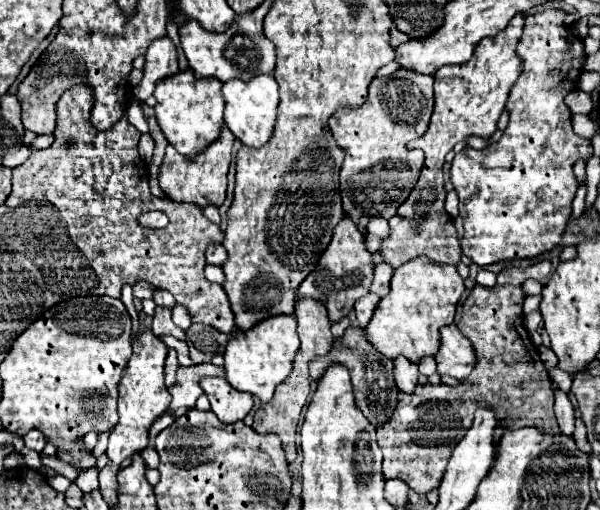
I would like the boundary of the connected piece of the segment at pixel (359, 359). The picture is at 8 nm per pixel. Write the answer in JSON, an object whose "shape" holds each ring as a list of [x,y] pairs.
{"shape":[[[348,328],[344,338],[336,340],[334,346],[342,346],[344,350],[350,350],[350,352],[330,352],[328,356],[314,358],[310,362],[310,380],[318,382],[330,364],[338,364],[338,362],[344,364],[350,372],[350,382],[354,388],[354,400],[356,400],[358,410],[362,410],[362,414],[368,418],[368,422],[374,428],[380,428],[390,420],[390,416],[398,404],[398,388],[396,388],[396,382],[392,376],[394,364],[392,364],[392,360],[382,358],[382,354],[378,354],[374,350],[374,346],[366,344],[364,336],[366,336],[366,332],[362,328]]]}

